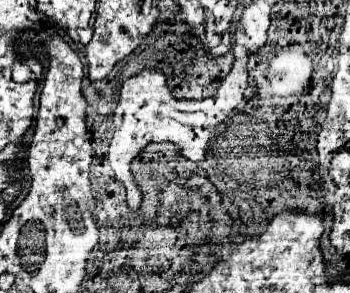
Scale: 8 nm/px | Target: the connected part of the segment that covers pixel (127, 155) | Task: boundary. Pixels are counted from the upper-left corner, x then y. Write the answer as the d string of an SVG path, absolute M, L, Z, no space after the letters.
M239 26L235 32L235 62L233 70L223 78L221 86L215 90L213 96L205 100L181 100L175 98L171 88L167 86L167 78L157 68L147 68L129 80L123 82L121 96L117 110L113 114L113 138L109 144L109 162L115 172L115 178L123 182L127 190L127 204L131 210L137 210L141 204L141 190L137 182L133 180L133 174L129 170L131 160L149 144L149 142L173 142L179 146L181 154L193 162L199 162L205 158L205 150L209 148L209 140L215 132L215 128L221 122L229 120L229 114L239 106L243 100L243 90L247 88L247 58L249 54L257 52L265 44L265 30L267 28L251 28L251 26Z

